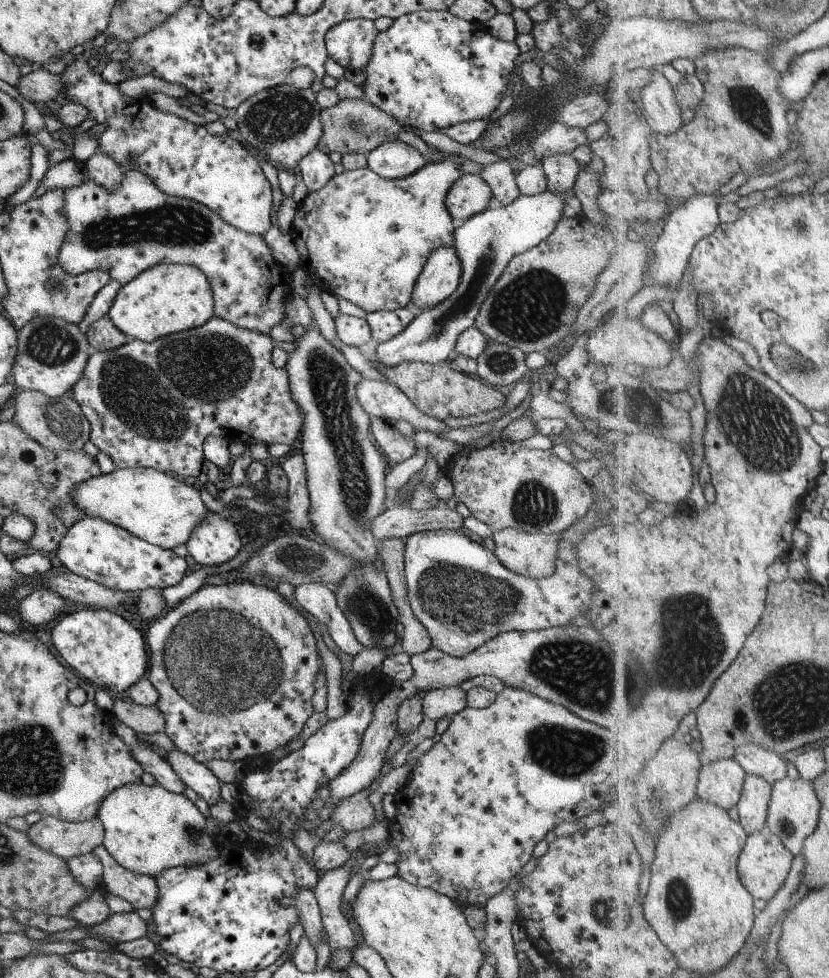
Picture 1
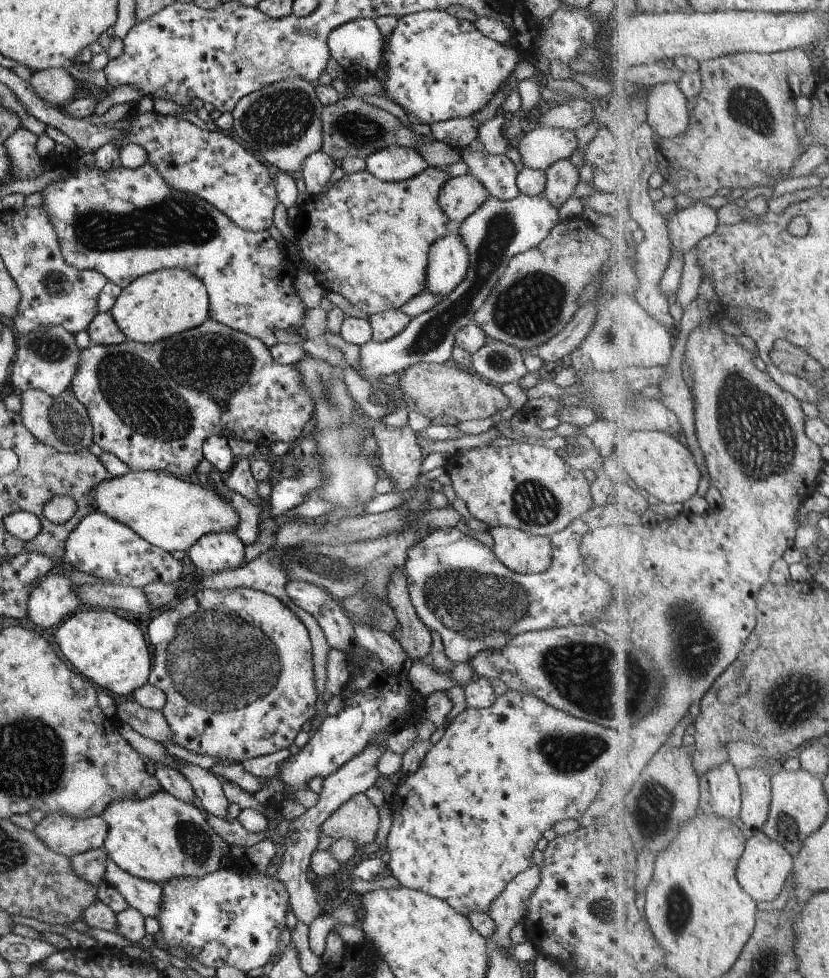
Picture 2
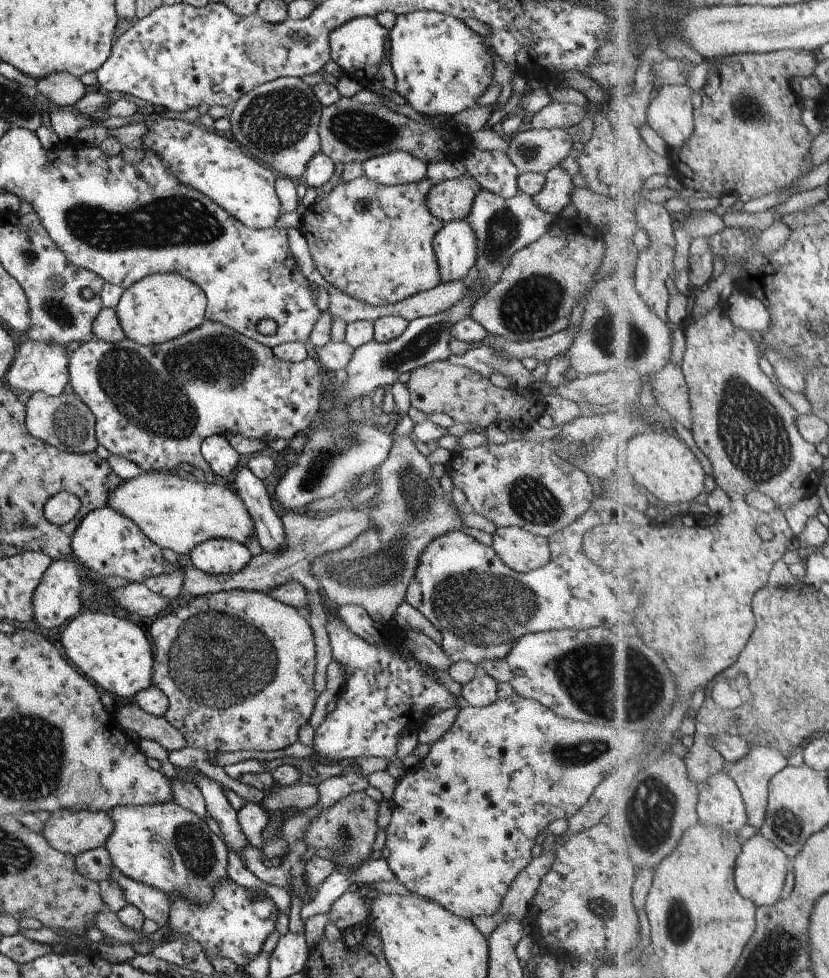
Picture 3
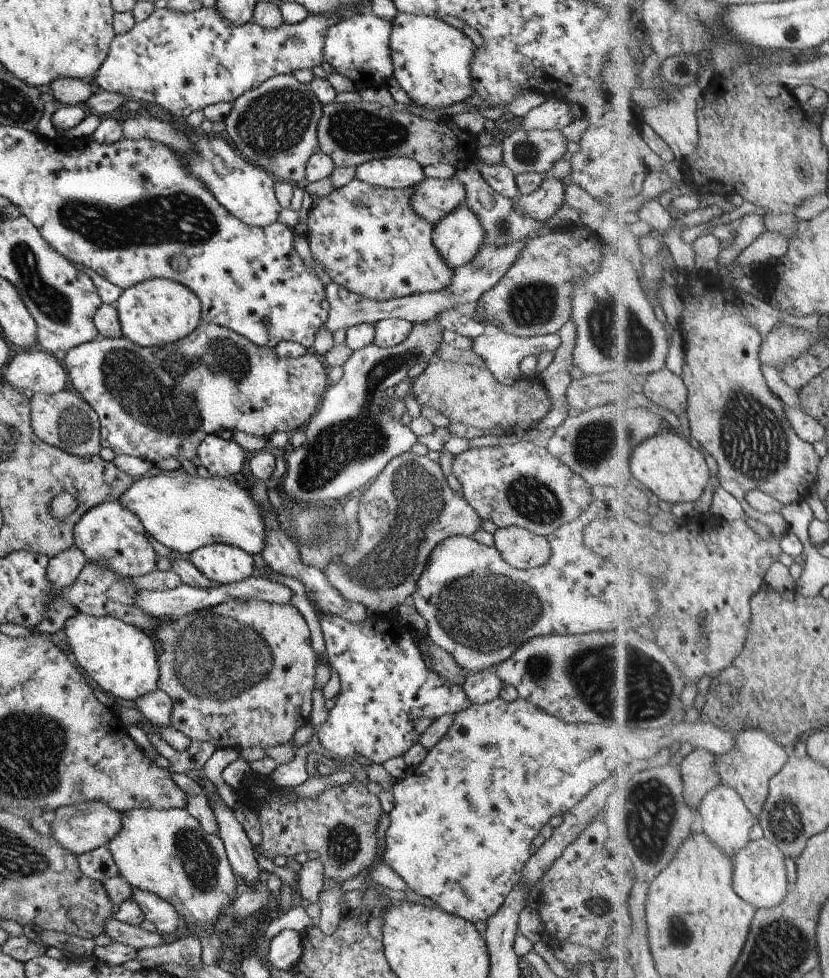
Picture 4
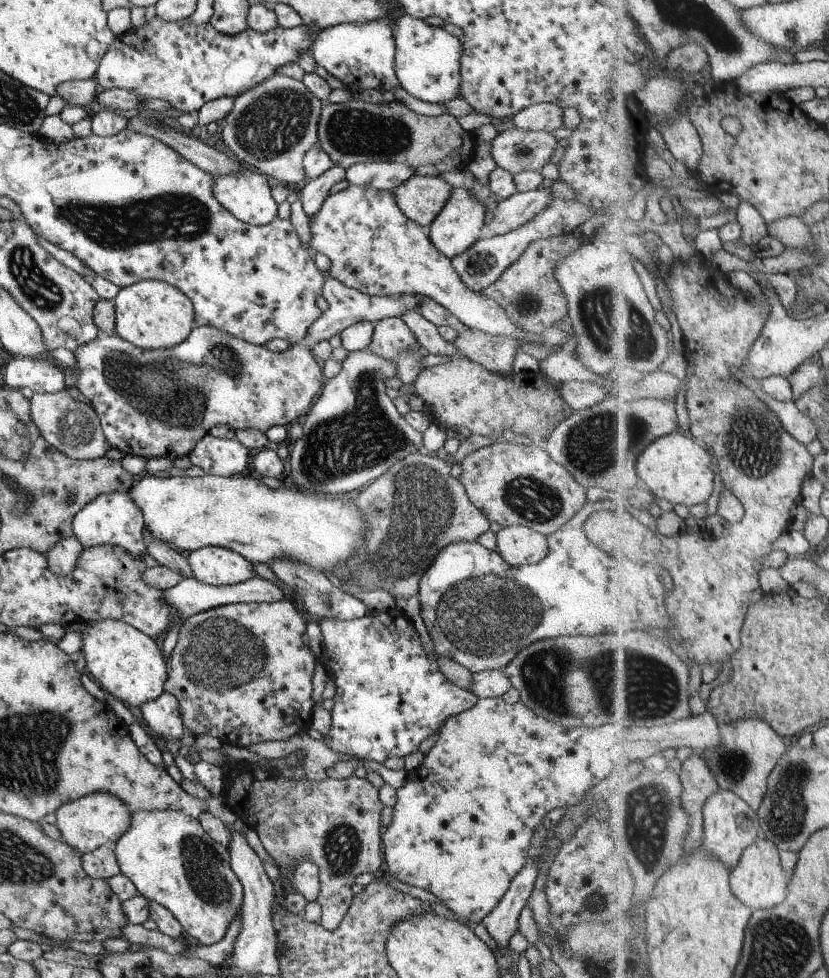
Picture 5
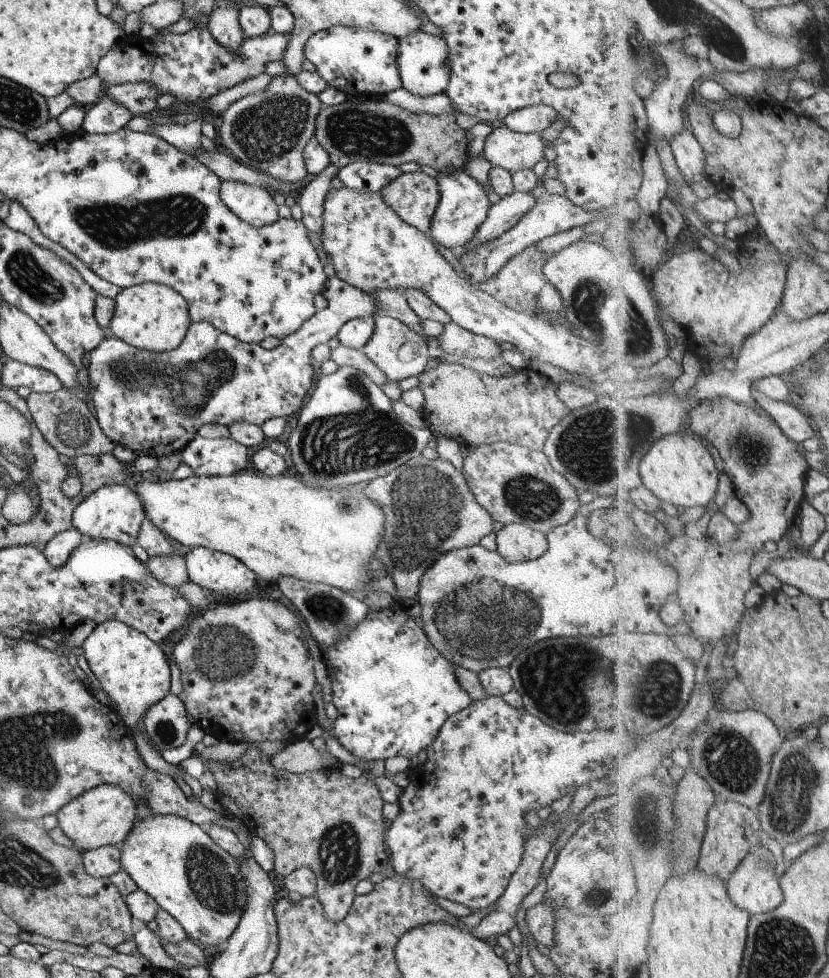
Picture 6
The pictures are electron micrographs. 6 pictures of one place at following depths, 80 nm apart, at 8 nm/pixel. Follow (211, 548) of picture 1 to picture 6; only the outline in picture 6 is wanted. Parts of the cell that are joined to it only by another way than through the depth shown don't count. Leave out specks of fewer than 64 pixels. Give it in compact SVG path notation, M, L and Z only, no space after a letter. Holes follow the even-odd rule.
M203 547L189 549L184 556L184 565L186 566L186 575L189 581L212 593L220 594L224 598L222 602L235 602L235 600L246 598L249 592L260 584L256 574L240 560L230 554L217 552L216 550Z

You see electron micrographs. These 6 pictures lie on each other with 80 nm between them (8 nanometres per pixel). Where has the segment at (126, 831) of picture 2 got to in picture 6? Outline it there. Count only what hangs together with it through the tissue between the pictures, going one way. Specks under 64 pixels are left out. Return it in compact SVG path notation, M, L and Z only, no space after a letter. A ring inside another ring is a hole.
M151 813L134 819L131 830L119 845L121 870L136 887L150 896L159 909L165 910L183 927L186 938L200 946L219 946L227 940L239 922L246 901L243 879L236 860L203 832L199 825L177 815Z

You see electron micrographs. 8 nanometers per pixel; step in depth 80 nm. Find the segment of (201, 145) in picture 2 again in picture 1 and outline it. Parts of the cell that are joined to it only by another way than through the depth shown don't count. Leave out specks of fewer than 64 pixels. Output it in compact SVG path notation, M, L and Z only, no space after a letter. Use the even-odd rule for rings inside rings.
M85 49L82 54L75 55L71 63L59 74L59 80L64 87L61 101L80 104L86 109L87 118L92 118L94 124L105 124L103 131L96 140L95 153L106 154L120 166L123 172L139 171L151 179L155 188L172 197L189 199L212 210L223 222L237 230L262 236L271 226L271 189L262 168L256 158L249 154L237 141L228 135L211 135L203 125L193 123L154 107L148 96L131 98L121 94L117 84L103 80L100 74L95 74L89 67L89 58L93 50Z

